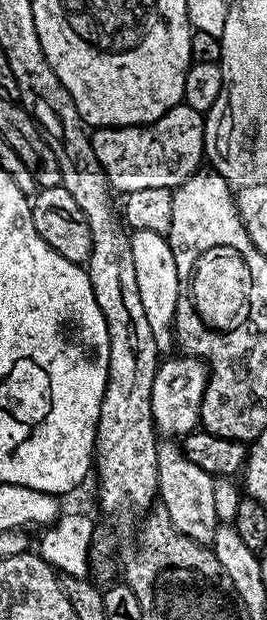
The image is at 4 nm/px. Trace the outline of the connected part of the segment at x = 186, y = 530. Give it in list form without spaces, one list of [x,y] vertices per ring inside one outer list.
[[[174,442],[158,446],[158,500],[164,505],[172,524],[197,544],[209,545],[214,539],[220,521],[216,514],[213,482],[215,477],[206,473],[187,458],[183,449]]]

